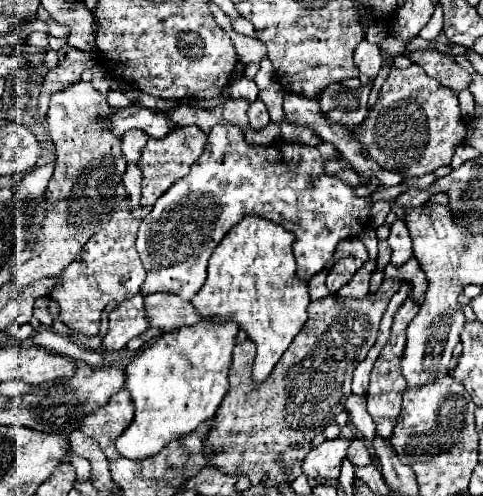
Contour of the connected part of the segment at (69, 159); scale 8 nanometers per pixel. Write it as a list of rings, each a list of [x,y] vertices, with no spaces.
[[[78,81],[72,83],[70,87],[50,95],[50,107],[48,107],[48,129],[50,129],[50,137],[56,145],[56,171],[54,177],[48,185],[46,191],[46,223],[42,225],[38,239],[32,247],[32,257],[14,267],[10,281],[22,289],[28,283],[34,283],[38,279],[44,277],[56,277],[86,245],[86,241],[98,233],[108,221],[110,221],[110,213],[114,209],[114,187],[116,183],[122,181],[122,173],[126,171],[126,161],[124,155],[120,151],[120,137],[112,135],[110,131],[102,131],[102,127],[96,123],[98,119],[106,117],[112,111],[112,107],[108,105],[108,101],[92,87],[92,83],[88,81]]]

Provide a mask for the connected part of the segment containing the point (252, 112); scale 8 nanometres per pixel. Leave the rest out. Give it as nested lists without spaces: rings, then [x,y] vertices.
[[[256,99],[250,109],[248,109],[248,119],[250,119],[250,127],[256,129],[256,131],[262,131],[268,123],[270,123],[270,117],[268,117],[268,111],[264,107],[264,103],[260,99]]]

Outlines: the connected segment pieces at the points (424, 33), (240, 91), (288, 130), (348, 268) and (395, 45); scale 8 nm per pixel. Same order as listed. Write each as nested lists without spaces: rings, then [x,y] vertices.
[[[436,5],[436,9],[434,9],[434,13],[428,22],[427,25],[425,25],[420,33],[418,34],[418,37],[421,37],[422,39],[430,39],[430,41],[434,41],[436,37],[442,32],[443,30],[443,9],[441,5]]]
[[[242,77],[242,79],[238,79],[236,83],[230,85],[228,93],[230,93],[230,97],[242,97],[242,99],[248,99],[252,103],[258,97],[258,87],[256,87],[254,81]]]
[[[284,121],[280,125],[280,131],[282,131],[282,141],[286,141],[286,143],[298,143],[298,145],[306,145],[306,147],[316,147],[322,143],[320,137],[316,137],[310,129],[300,127],[300,125],[290,125],[288,121]]]
[[[358,257],[340,259],[340,261],[330,269],[330,273],[328,273],[328,281],[326,281],[328,289],[330,289],[332,293],[336,293],[340,287],[344,287],[344,285],[354,277],[354,273],[356,273],[360,267],[362,267],[362,259],[358,259]]]
[[[388,35],[386,39],[382,39],[382,43],[378,47],[380,47],[382,55],[384,55],[384,61],[390,61],[390,67],[392,67],[394,57],[398,57],[400,51],[406,49],[406,43],[402,43],[400,39],[394,39],[392,35]]]

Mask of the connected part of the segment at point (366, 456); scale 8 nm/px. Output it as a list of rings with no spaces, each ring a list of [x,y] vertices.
[[[358,439],[358,441],[354,441],[354,443],[350,445],[348,459],[350,459],[352,465],[356,465],[356,467],[360,467],[360,465],[370,465],[370,463],[372,463],[370,449],[364,445],[362,439]]]

